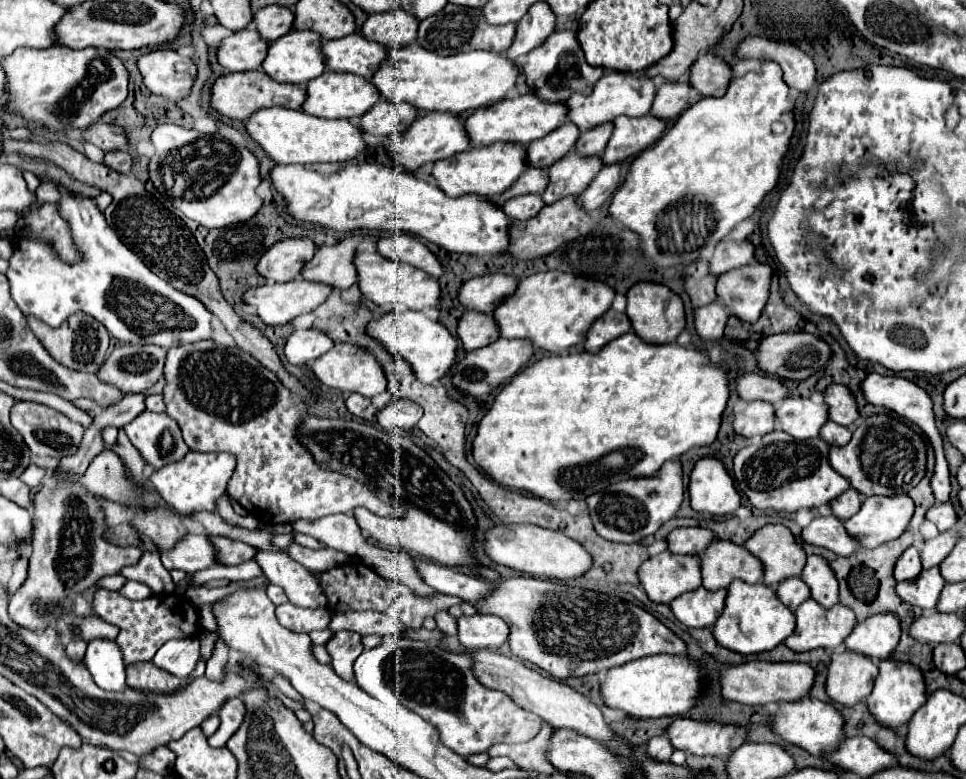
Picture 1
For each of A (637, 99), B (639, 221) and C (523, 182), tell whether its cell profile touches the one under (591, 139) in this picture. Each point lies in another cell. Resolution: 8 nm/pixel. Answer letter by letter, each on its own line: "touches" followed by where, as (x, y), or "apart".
A: touches (596, 126)
B: apart
C: apart

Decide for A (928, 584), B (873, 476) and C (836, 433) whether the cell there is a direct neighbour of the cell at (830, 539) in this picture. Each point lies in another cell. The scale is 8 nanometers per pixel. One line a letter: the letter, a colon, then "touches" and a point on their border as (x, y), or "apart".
A: apart
B: apart
C: apart

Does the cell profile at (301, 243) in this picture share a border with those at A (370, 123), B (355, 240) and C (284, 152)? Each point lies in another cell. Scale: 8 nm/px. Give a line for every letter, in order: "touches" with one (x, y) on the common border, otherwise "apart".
A: apart
B: touches (309, 260)
C: apart

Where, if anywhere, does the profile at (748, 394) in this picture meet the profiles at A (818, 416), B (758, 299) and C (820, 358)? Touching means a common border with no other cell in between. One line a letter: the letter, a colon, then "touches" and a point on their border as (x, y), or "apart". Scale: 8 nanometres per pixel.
A: touches (784, 399)
B: apart
C: touches (773, 374)

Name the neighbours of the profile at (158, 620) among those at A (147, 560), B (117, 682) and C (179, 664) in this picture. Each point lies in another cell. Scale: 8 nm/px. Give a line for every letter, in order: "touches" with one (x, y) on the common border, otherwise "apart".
A: touches (163, 594)
B: touches (121, 651)
C: touches (169, 640)

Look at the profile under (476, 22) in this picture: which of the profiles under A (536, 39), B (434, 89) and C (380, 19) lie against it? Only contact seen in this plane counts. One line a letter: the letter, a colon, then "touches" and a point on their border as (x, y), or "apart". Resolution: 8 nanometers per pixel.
A: touches (513, 38)
B: touches (457, 52)
C: touches (417, 31)

